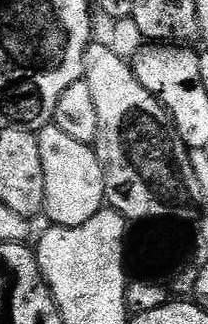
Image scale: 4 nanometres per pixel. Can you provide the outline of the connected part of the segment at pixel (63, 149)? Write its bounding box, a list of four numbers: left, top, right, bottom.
[38,124,105,228]

